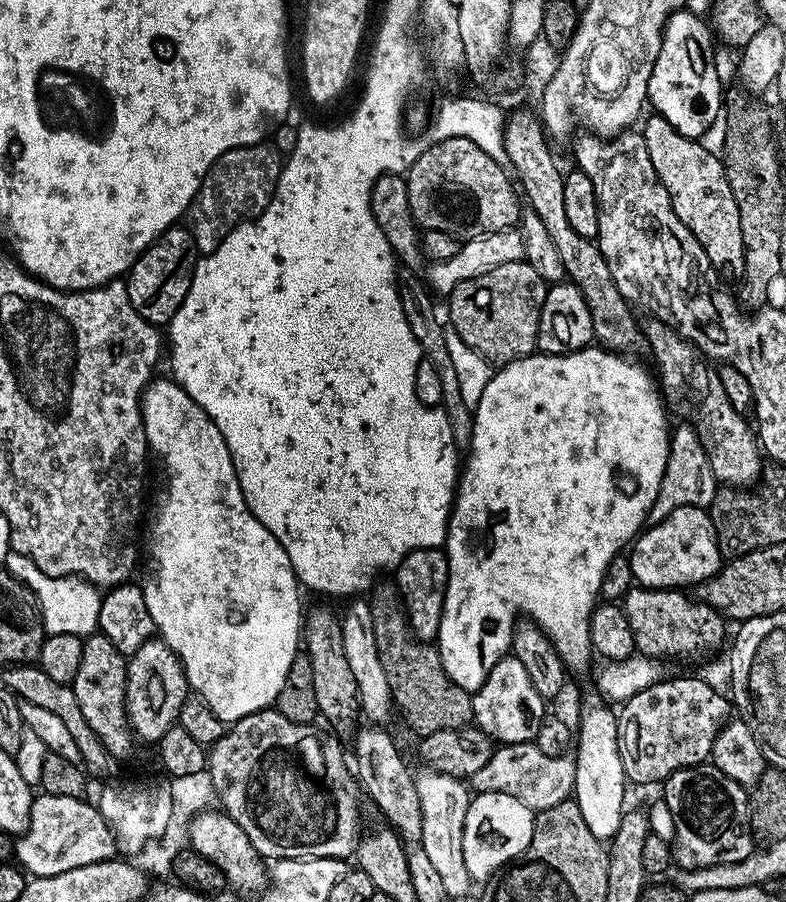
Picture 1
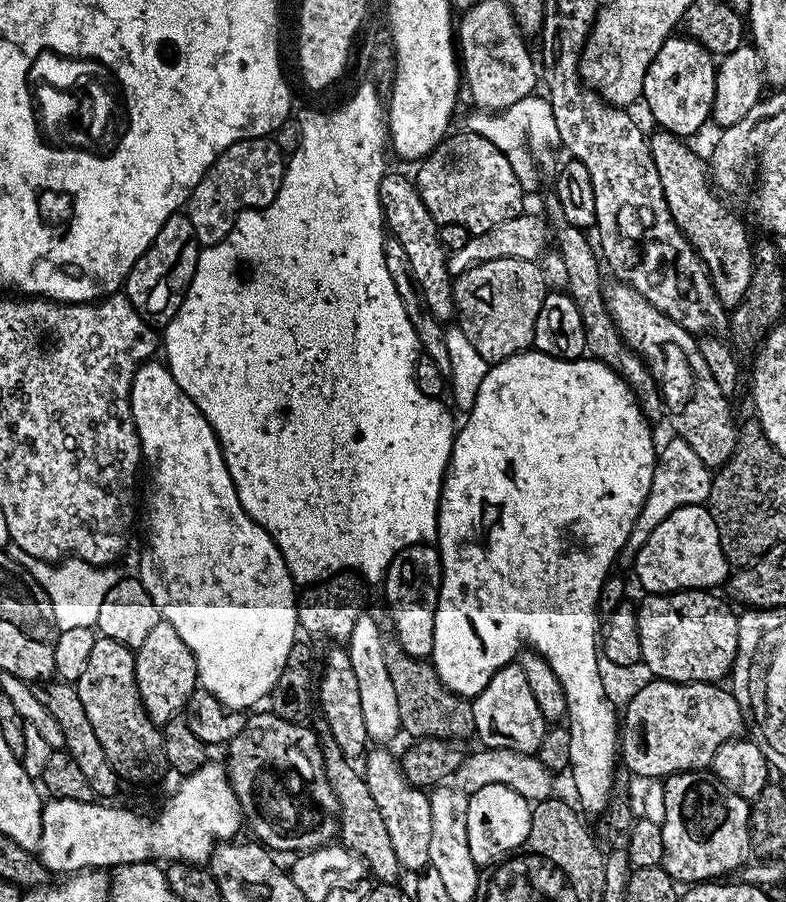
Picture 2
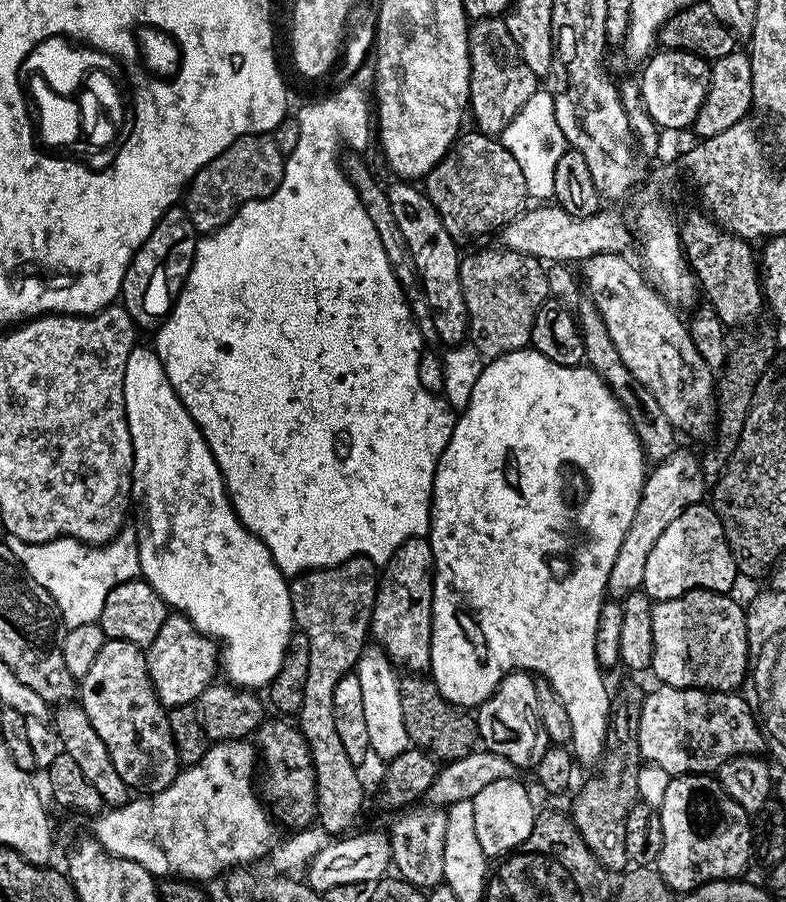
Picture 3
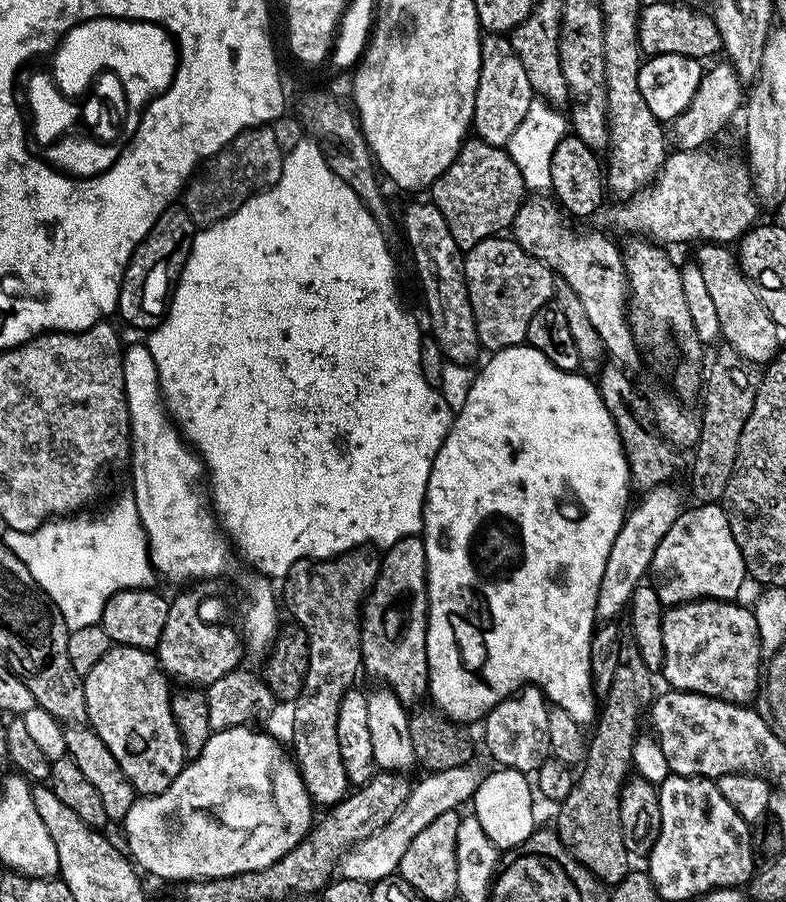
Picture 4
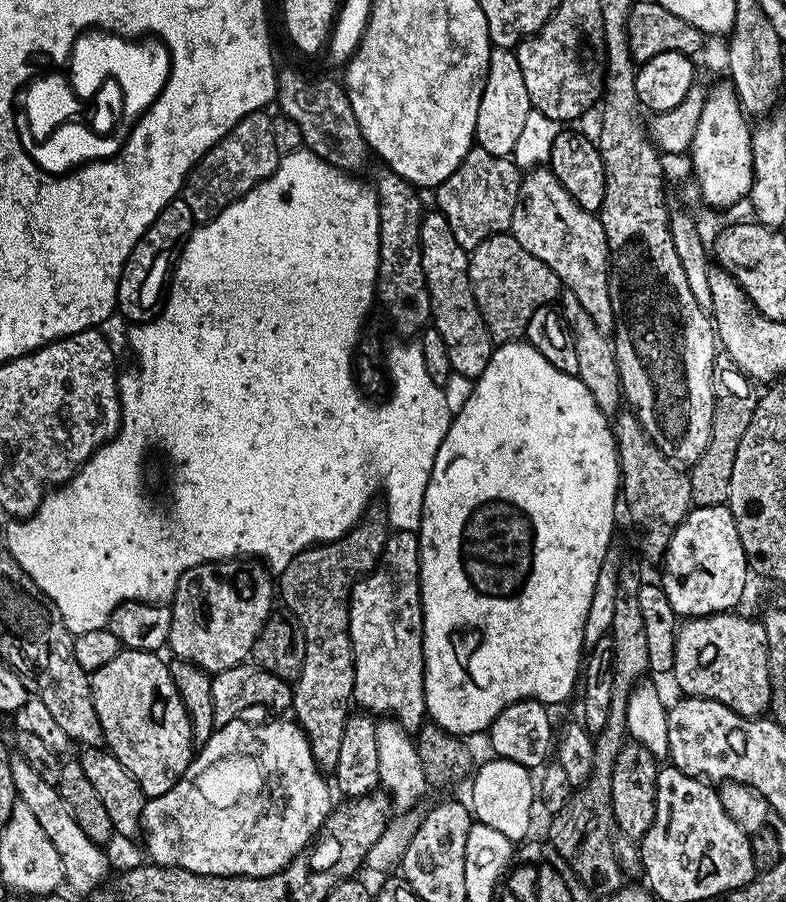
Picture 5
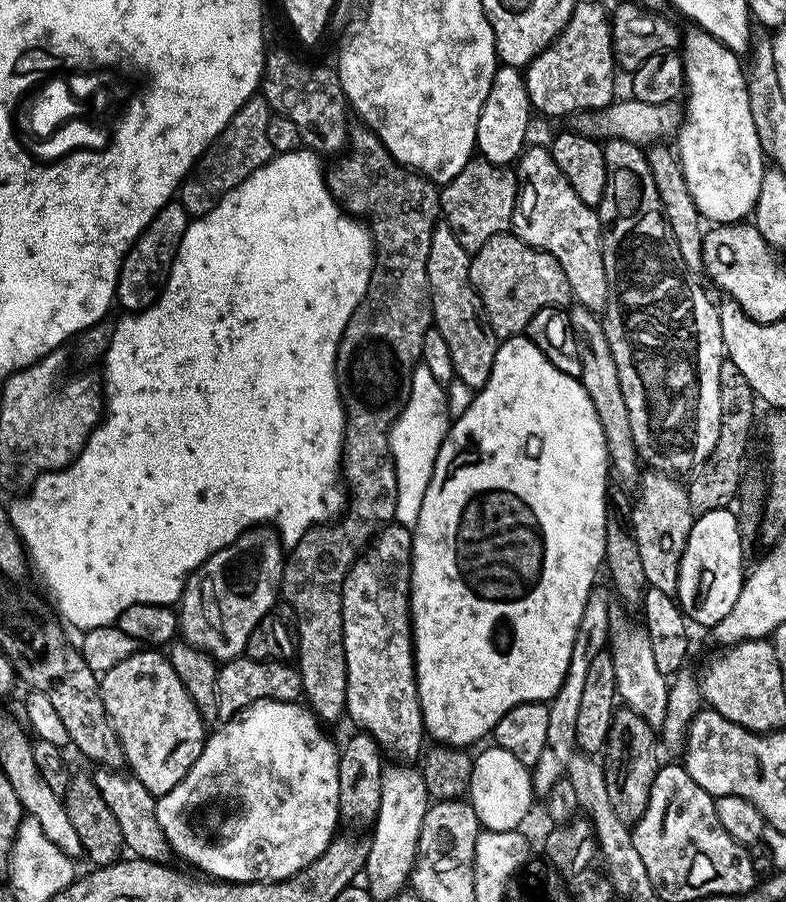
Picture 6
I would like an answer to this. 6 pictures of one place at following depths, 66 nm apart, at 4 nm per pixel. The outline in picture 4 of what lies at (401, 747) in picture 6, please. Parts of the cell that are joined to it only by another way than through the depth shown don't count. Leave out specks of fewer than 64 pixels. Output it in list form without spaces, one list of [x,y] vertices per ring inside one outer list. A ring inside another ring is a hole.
[[[407,536],[398,542],[394,542],[394,546],[390,546],[383,553],[380,561],[380,573],[374,582],[374,586],[369,590],[368,597],[363,602],[362,611],[360,613],[360,662],[365,673],[369,672],[374,679],[383,687],[389,688],[401,702],[406,706],[416,706],[421,703],[420,700],[429,695],[428,691],[428,659],[426,658],[426,634],[428,633],[428,563],[426,562],[426,546],[420,536]]]

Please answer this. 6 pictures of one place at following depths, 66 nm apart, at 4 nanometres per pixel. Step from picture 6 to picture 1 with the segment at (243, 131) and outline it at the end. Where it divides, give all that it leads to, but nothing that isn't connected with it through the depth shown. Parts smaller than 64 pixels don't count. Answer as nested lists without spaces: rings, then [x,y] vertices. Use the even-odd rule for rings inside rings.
[[[268,142],[235,148],[214,161],[186,213],[186,227],[192,233],[197,253],[212,252],[237,224],[243,224],[266,210],[276,192],[281,167],[281,153]]]

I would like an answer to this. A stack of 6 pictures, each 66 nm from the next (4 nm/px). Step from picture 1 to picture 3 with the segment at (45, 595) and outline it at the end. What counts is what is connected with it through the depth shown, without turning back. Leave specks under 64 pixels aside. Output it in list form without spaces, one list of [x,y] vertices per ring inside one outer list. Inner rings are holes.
[[[132,530],[121,531],[115,540],[99,546],[67,538],[45,544],[27,544],[22,542],[22,538],[13,536],[8,536],[6,543],[30,578],[46,589],[50,598],[54,598],[60,619],[69,629],[99,621],[106,594],[110,594],[114,586],[140,576],[140,551],[136,545],[135,531]]]

